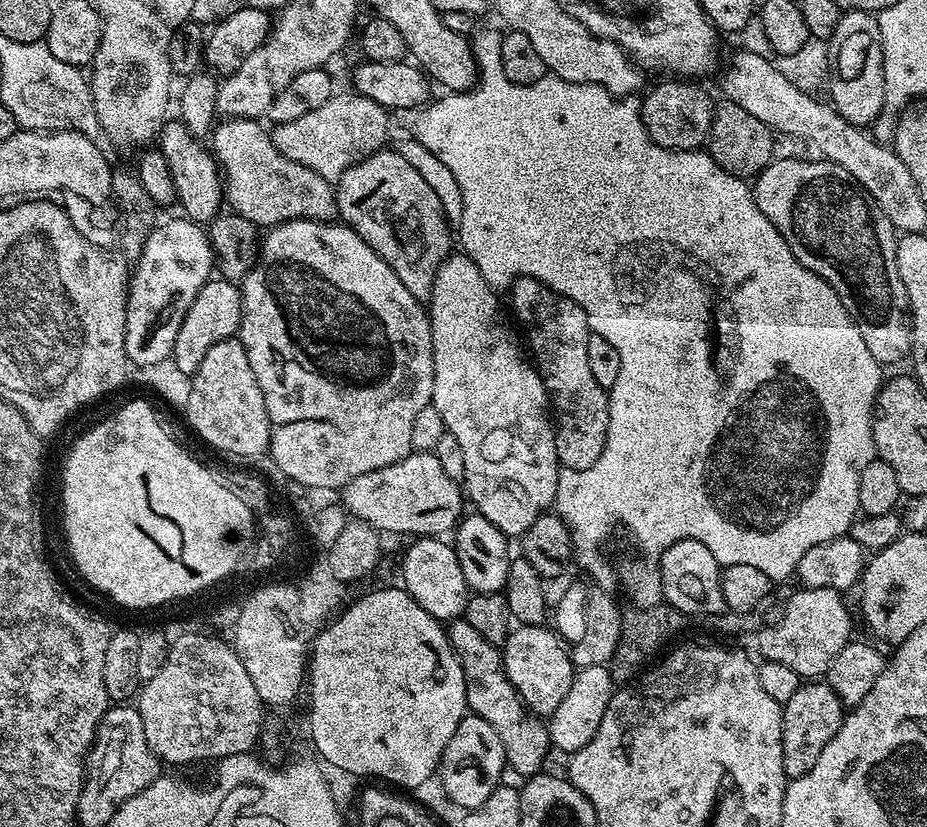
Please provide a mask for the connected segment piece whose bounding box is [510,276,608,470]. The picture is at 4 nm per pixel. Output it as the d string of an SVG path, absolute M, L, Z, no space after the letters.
M530 276L519 277L511 285L512 312L528 327L528 348L531 363L540 373L555 413L556 453L561 465L570 470L590 470L606 446L608 433L608 392L594 382L589 369L587 338L588 319L573 300L553 292Z

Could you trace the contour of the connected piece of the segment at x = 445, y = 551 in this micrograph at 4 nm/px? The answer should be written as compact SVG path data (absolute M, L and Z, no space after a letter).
M434 536L413 539L412 545L404 552L404 581L402 581L404 591L414 598L414 602L418 602L418 606L422 606L422 610L426 610L426 614L430 614L441 622L461 619L470 595L466 578L462 578L462 566L458 566L458 554L455 547L449 541L447 544L446 541L447 539Z

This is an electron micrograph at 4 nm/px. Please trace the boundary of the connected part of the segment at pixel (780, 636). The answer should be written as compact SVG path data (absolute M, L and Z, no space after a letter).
M801 587L788 600L784 617L773 628L764 628L756 636L756 648L770 662L790 666L801 678L820 678L834 662L834 654L853 639L852 624L844 609L845 597L832 588Z

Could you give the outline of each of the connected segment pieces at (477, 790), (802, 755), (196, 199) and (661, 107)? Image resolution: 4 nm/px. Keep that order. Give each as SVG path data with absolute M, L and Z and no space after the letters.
M465 714L440 759L438 780L440 776L445 794L463 810L480 808L495 788L501 787L503 772L506 772L506 761L502 742L498 734L494 734L494 726L480 716Z
M804 682L782 704L782 766L788 780L802 778L818 762L842 726L846 706L827 682Z
M180 118L169 119L160 129L158 150L170 166L170 174L176 186L176 199L179 207L184 207L183 215L187 219L195 220L201 226L211 224L221 211L222 201L225 199L222 173L216 163L215 155L199 139L192 136Z
M668 78L665 84L660 84L657 88L652 88L648 92L648 97L643 97L640 106L640 117L650 134L650 138L658 146L663 148L674 148L677 152L691 152L699 149L707 141L708 131L712 125L712 110L714 100L711 100L702 89L699 83L685 82L680 78Z

